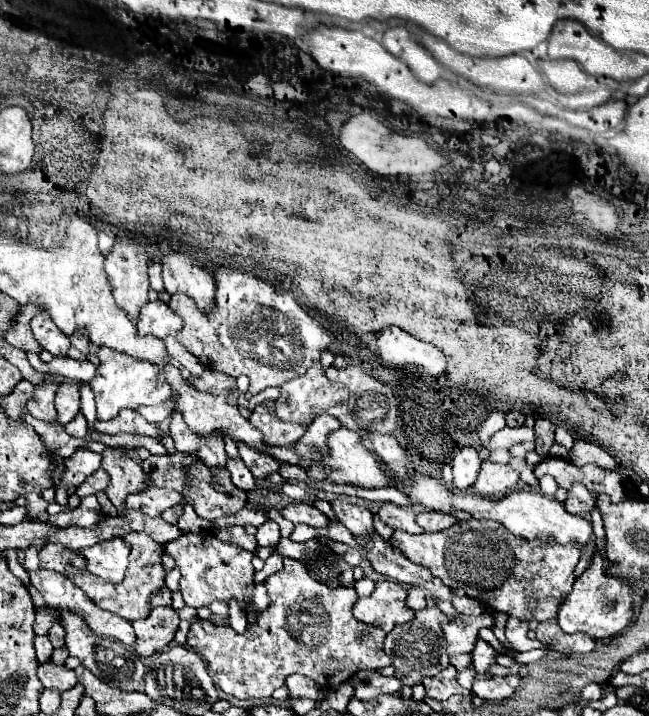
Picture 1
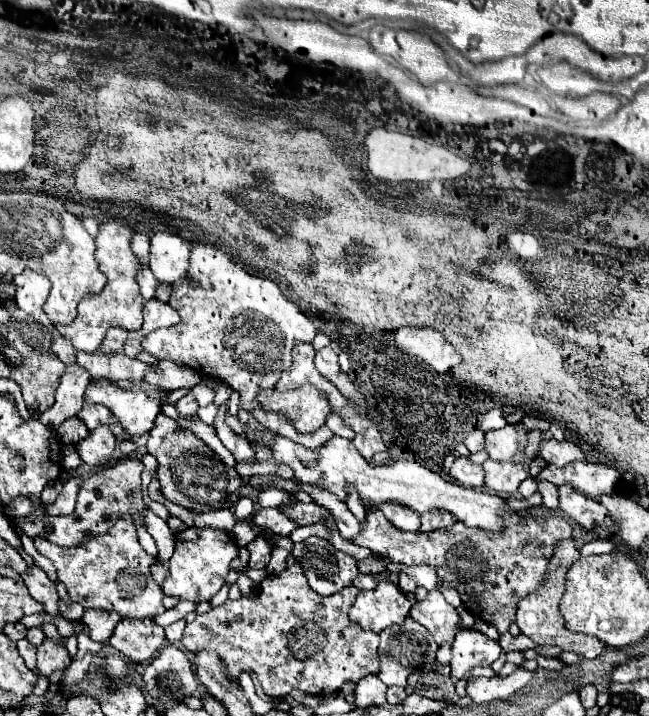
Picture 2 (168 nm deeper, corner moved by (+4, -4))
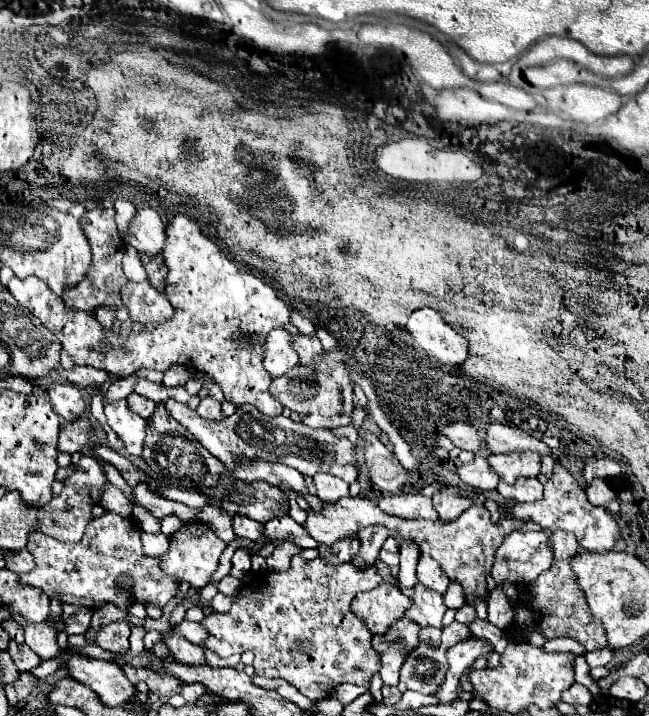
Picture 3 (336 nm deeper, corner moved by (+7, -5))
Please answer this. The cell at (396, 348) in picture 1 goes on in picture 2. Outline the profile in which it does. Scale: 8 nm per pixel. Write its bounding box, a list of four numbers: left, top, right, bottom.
[394,328,460,372]

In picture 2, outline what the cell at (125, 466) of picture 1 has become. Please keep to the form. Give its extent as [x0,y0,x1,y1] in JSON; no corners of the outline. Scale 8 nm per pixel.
[76,426,116,470]

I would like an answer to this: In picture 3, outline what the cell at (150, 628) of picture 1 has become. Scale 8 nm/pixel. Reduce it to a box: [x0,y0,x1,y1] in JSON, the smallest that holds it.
[95,623,129,653]

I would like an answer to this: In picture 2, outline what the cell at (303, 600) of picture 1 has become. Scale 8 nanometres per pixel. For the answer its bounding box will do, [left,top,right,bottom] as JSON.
[182,556,380,698]

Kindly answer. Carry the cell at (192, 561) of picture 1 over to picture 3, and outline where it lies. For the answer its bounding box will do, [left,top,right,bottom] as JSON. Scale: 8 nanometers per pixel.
[161,521,227,587]

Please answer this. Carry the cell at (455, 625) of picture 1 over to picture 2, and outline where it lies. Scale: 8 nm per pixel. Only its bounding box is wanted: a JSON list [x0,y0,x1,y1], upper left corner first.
[410,590,462,644]

